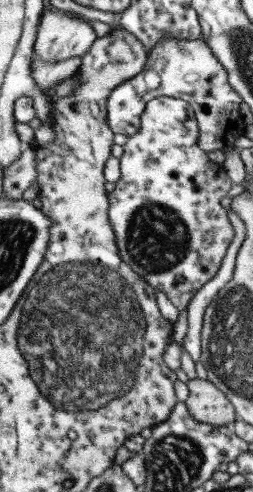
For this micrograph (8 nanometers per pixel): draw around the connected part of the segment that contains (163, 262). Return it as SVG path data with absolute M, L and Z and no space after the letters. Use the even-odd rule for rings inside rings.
M164 96L149 100L146 104L140 120L141 126L133 136L128 137L127 142L123 145L122 158L120 159L119 180L115 182L115 189L108 194L109 208L108 217L111 227L113 227L116 236L117 248L123 262L127 263L140 277L143 277L149 285L156 288L157 291L166 293L167 298L178 309L185 309L189 306L189 301L193 298L199 289L209 282L219 270L222 260L232 243L235 236L233 225L229 220L228 210L225 209L227 192L231 188L233 182L229 180L224 172L224 166L215 164L208 156L208 152L201 149L197 145L198 140L198 122L192 106L185 100Z

